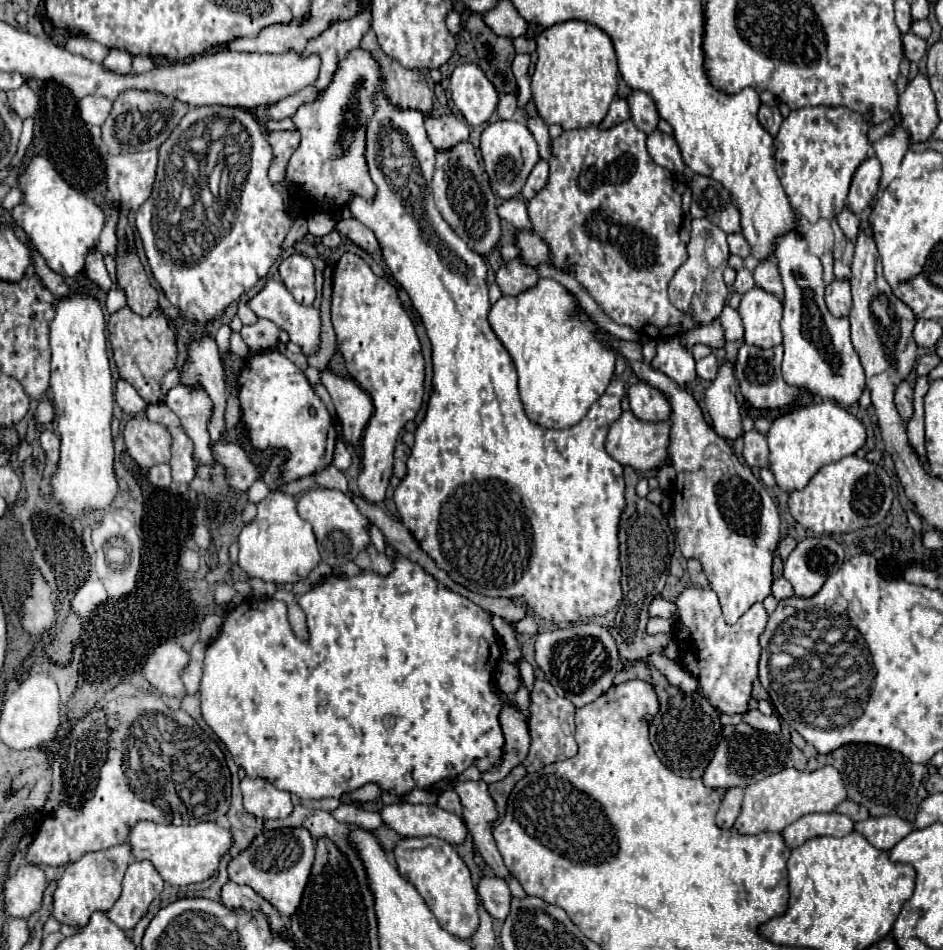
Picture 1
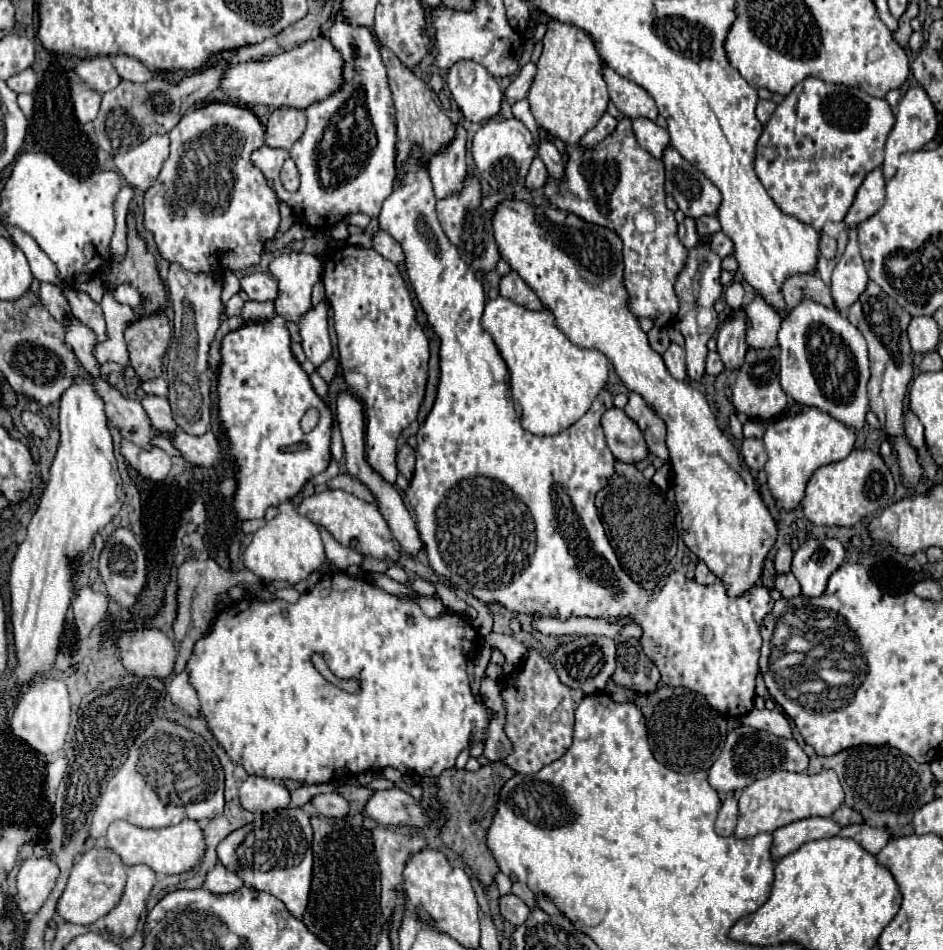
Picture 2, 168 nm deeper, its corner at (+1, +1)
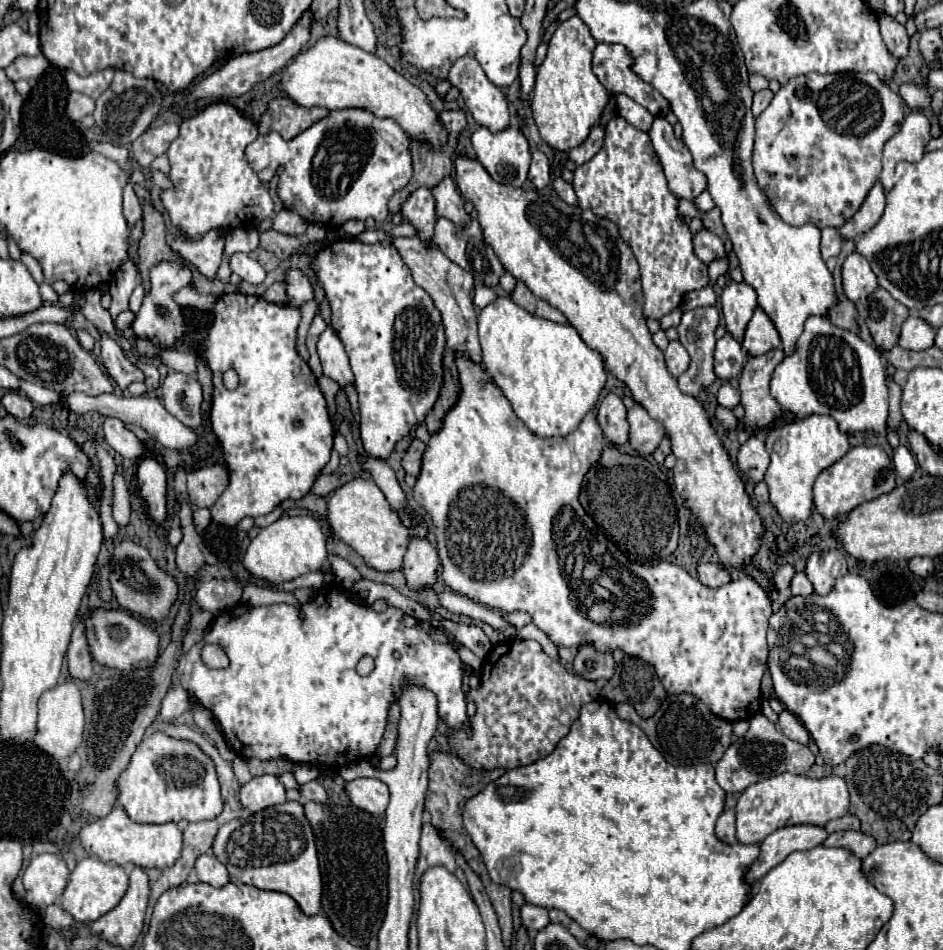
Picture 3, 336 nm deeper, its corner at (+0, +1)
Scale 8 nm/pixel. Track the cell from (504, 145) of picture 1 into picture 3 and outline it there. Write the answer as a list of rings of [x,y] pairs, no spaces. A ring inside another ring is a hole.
[[[508,126],[498,134],[478,128],[472,134],[472,148],[478,162],[496,182],[510,186],[524,184],[530,166],[530,148],[520,128]]]

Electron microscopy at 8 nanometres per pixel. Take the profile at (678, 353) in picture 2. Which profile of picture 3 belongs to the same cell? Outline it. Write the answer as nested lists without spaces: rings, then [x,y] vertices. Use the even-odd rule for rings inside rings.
[[[678,340],[668,344],[668,348],[664,350],[664,358],[666,358],[666,366],[668,366],[672,376],[680,376],[690,366],[690,356],[688,356],[686,348]]]

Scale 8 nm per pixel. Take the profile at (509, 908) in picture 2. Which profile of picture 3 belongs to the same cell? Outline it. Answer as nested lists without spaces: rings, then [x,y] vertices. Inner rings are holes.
[[[524,904],[520,908],[520,916],[522,916],[522,924],[528,928],[528,930],[542,930],[550,924],[550,918],[548,918],[548,908],[542,908],[542,906],[534,906],[534,904]]]

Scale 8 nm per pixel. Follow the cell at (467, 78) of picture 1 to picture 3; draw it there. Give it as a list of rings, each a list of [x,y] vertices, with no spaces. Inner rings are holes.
[[[460,58],[454,62],[448,80],[452,86],[460,88],[468,110],[478,126],[492,132],[500,132],[510,122],[510,112],[506,98],[498,86],[494,86],[480,64],[474,58]]]

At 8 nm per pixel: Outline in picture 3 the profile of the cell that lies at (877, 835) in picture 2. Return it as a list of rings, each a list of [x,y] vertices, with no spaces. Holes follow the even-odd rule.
[[[854,830],[834,832],[834,834],[830,834],[822,844],[824,844],[824,846],[846,848],[846,850],[850,850],[854,856],[858,856],[858,858],[866,858],[866,856],[876,848],[876,842],[874,842],[872,836],[866,836],[866,834],[854,832]]]

